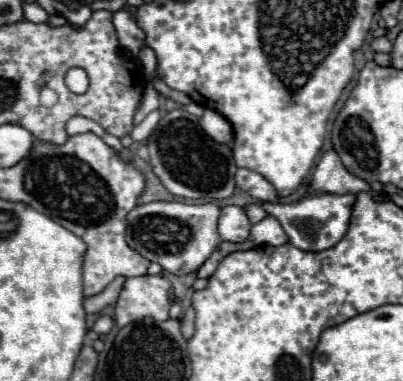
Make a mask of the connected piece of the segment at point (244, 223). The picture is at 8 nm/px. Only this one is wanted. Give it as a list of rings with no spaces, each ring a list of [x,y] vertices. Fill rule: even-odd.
[[[223,207],[221,209],[221,217],[219,217],[219,235],[225,241],[233,241],[233,243],[241,243],[249,237],[251,231],[251,223],[249,217],[243,213],[241,207]]]

